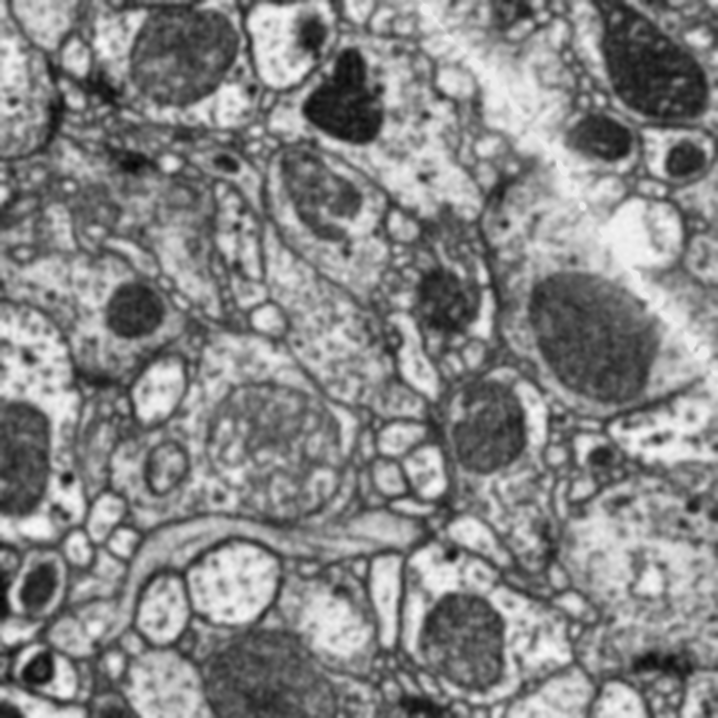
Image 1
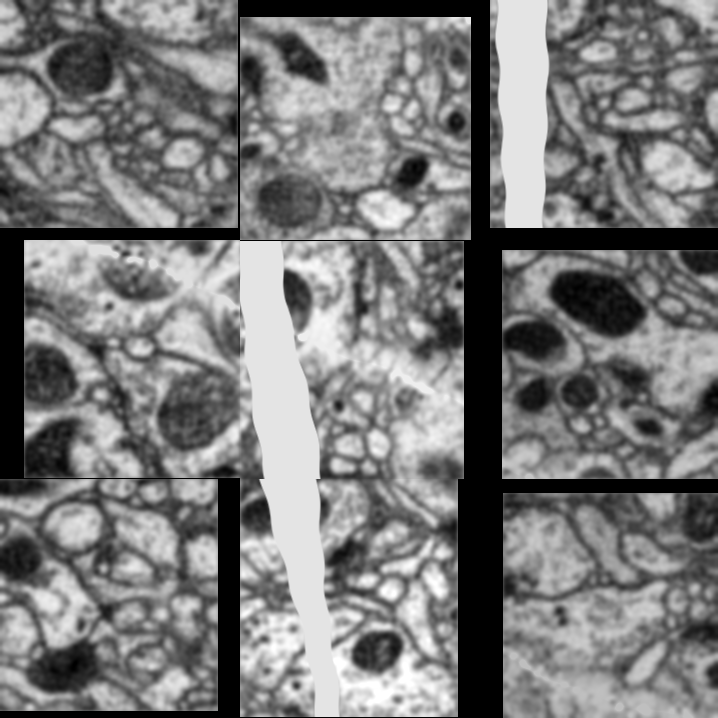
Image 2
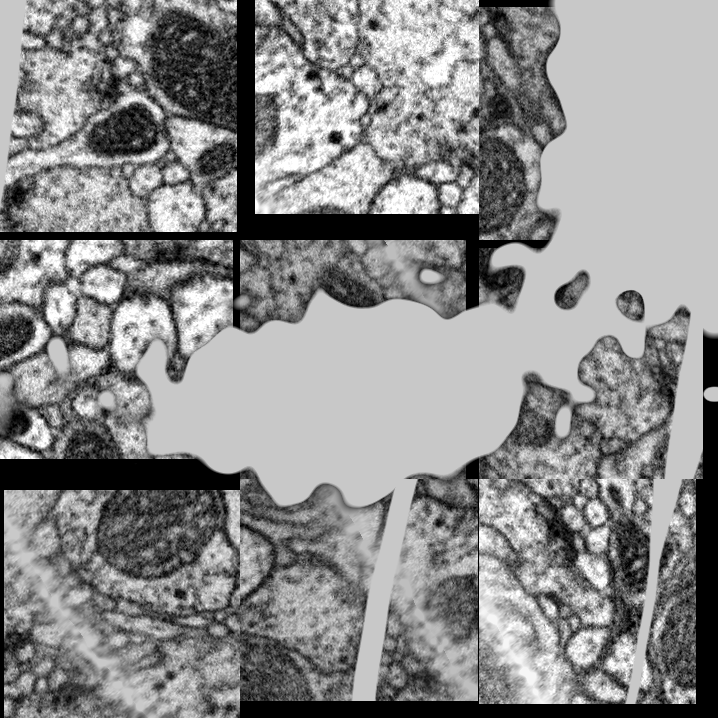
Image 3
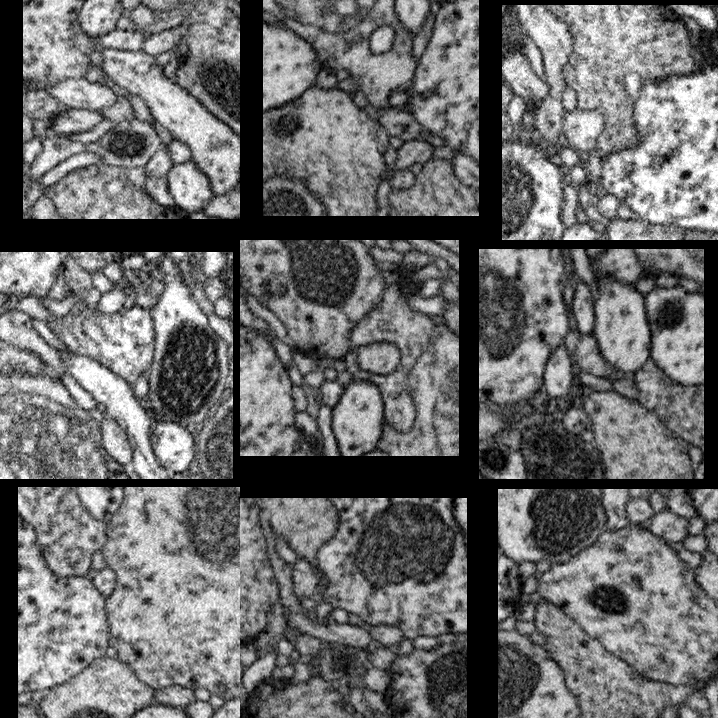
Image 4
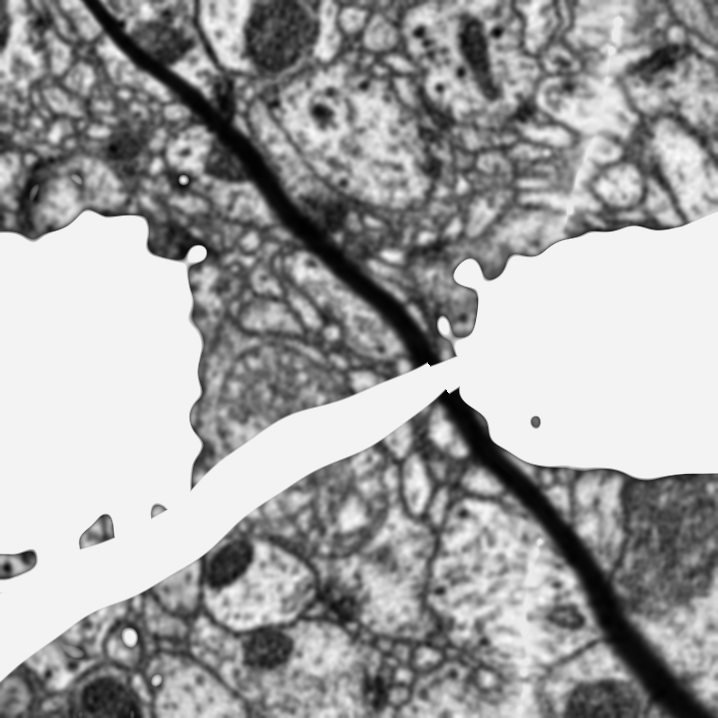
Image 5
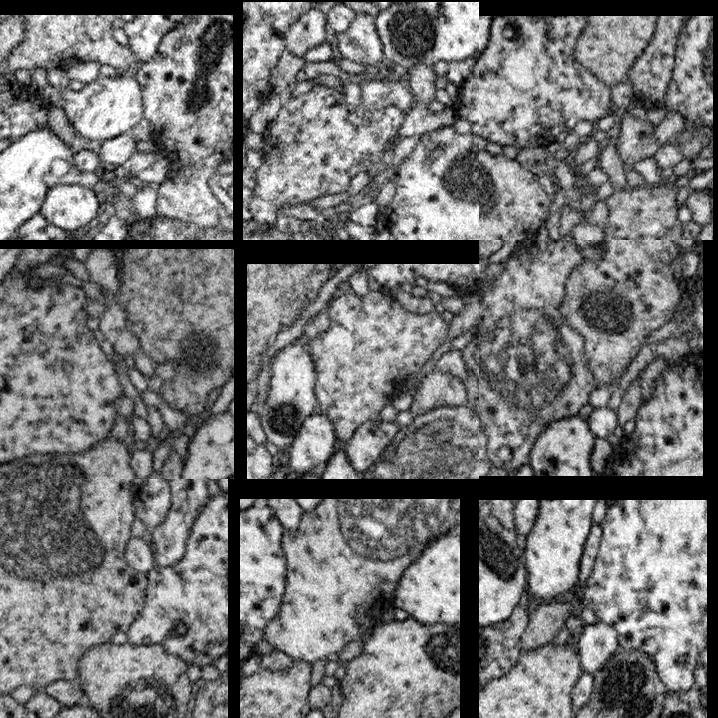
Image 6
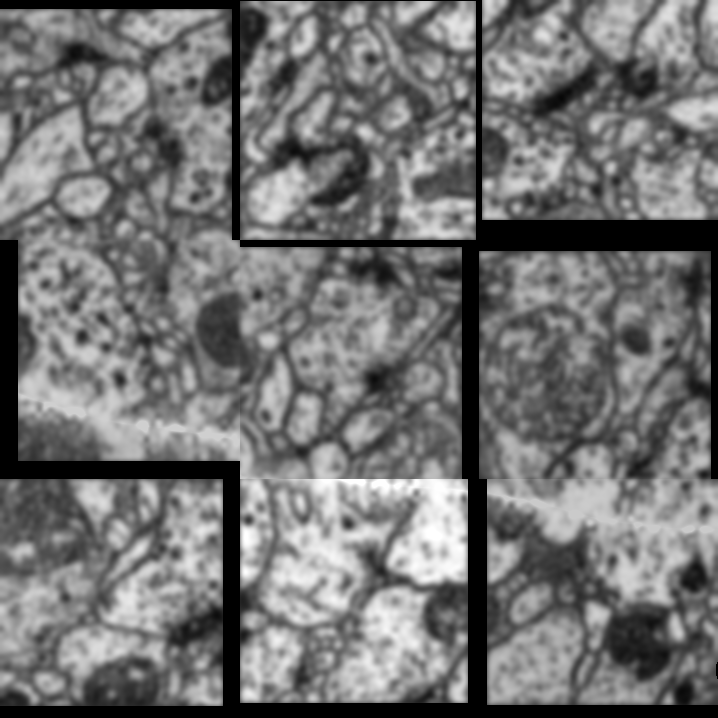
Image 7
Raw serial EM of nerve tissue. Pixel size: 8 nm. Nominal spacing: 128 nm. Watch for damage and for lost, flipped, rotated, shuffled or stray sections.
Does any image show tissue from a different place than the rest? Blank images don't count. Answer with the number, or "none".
2

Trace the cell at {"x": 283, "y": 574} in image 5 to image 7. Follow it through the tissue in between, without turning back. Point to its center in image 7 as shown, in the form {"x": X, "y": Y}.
{"x": 457, "y": 534}

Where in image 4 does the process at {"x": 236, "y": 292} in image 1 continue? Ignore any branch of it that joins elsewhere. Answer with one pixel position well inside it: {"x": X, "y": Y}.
{"x": 14, "y": 327}

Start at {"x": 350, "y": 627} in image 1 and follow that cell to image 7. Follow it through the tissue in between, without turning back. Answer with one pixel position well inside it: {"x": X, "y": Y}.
{"x": 406, "y": 641}

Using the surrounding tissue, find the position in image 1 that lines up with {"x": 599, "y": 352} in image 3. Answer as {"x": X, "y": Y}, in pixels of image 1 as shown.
{"x": 405, "y": 125}

